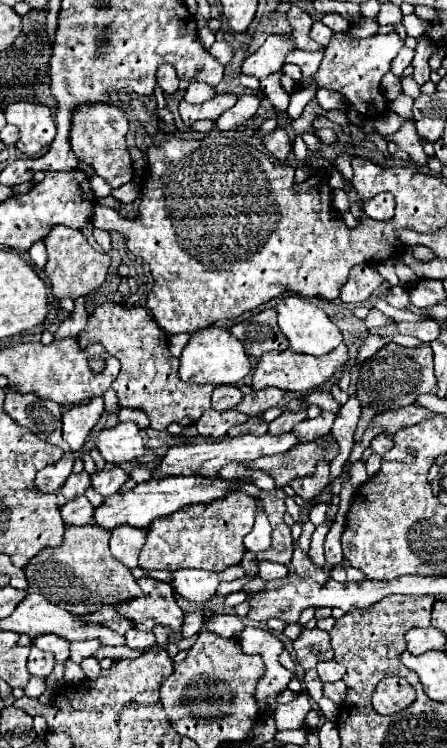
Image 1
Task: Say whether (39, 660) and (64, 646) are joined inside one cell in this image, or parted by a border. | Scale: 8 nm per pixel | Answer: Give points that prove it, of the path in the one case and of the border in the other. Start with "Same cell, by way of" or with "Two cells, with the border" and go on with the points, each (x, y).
Two cells, with the border (33, 644), (37, 645), (38, 649), (42, 649), (42, 651), (53, 653), (55, 660), (57, 662)

